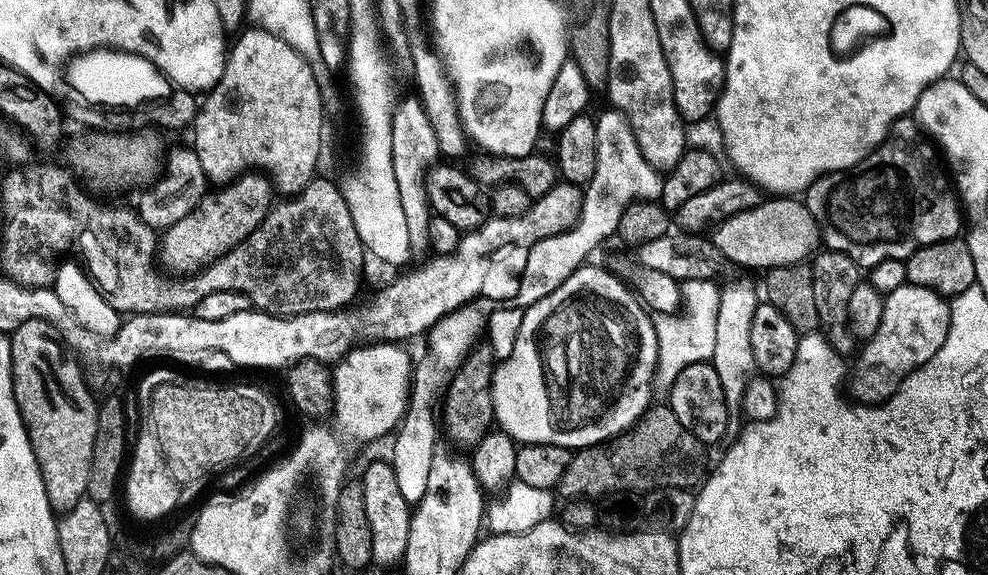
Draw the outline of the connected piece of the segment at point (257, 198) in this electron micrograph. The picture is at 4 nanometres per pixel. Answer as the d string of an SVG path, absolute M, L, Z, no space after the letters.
M244 174L231 184L221 187L219 190L209 191L200 200L200 205L182 222L174 222L174 226L163 229L158 240L158 260L165 264L172 272L180 276L188 276L191 272L200 274L209 266L227 257L228 253L239 249L248 235L268 216L273 207L274 185L267 177L258 174Z

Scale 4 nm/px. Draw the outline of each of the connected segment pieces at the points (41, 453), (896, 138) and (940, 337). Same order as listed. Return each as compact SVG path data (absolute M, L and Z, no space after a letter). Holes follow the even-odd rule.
M39 318L27 320L13 328L10 333L12 346L12 396L20 411L24 429L28 432L28 441L34 450L34 458L40 467L42 482L48 505L53 513L63 514L74 510L78 502L88 495L90 462L94 450L94 434L98 426L98 402L87 389L83 374L75 359L52 337L53 325Z
M911 115L901 116L883 142L847 173L848 180L833 186L828 216L846 239L864 247L859 259L865 265L876 264L888 255L907 261L917 248L961 235L962 204L949 173L940 169L935 151L919 123ZM883 244L888 244L888 249L880 248Z
M904 283L904 285L898 290L887 293L884 296L884 309L882 310L882 326L878 326L878 330L871 338L863 345L864 348L860 352L860 357L856 360L856 365L851 365L850 374L852 370L852 396L853 401L859 402L864 406L879 406L884 403L885 400L889 400L892 395L900 388L900 383L910 375L918 366L922 366L930 358L934 358L934 354L938 354L938 350L942 346L942 342L946 342L946 334L948 333L948 327L950 326L950 318L952 317L952 309L949 301L945 297L939 296L936 292L931 292L925 288L919 288L916 284Z

